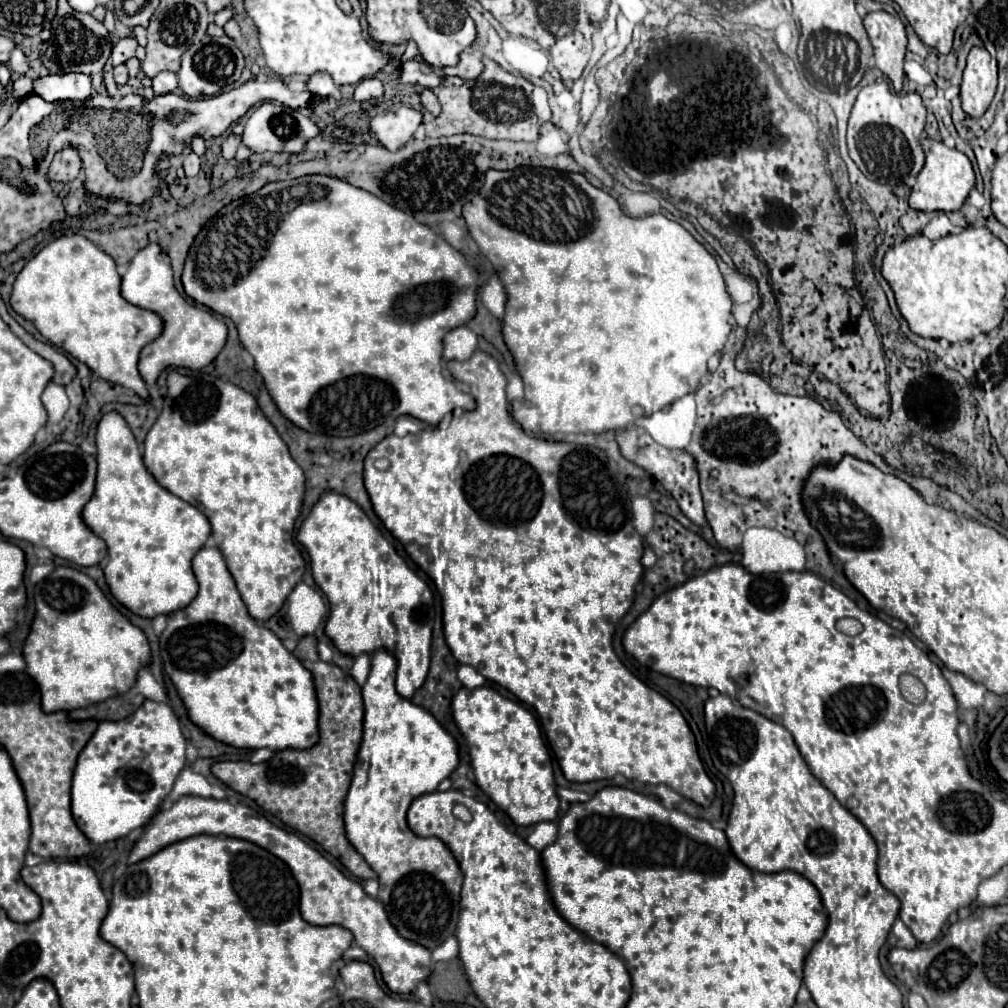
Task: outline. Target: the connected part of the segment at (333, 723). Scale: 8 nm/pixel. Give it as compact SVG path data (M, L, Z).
M303 636L293 654L313 674L319 702L319 742L309 750L283 750L283 754L275 754L273 760L267 760L263 764L231 760L215 762L211 766L211 772L235 792L255 800L263 810L277 816L283 824L323 846L323 850L335 856L353 876L361 880L377 878L363 856L349 844L343 830L343 800L351 784L353 762L363 732L361 688L339 666L321 662L315 646L315 636Z

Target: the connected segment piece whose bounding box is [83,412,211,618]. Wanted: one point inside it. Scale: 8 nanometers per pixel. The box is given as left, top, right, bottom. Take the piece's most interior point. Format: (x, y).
(151, 535)

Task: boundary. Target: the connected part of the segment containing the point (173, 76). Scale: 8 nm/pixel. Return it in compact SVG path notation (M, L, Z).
M161 72L153 78L153 90L155 94L167 94L177 88L177 72Z

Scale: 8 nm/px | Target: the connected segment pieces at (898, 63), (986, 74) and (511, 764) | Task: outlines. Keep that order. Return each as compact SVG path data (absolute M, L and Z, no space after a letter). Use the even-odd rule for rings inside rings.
M869 12L863 20L869 40L875 48L875 62L877 68L893 82L895 92L903 88L903 62L905 62L905 48L907 48L907 34L905 26L897 16L889 12Z
M971 48L961 82L961 104L971 118L981 118L995 96L997 64L985 48Z
M475 688L471 690L459 690L451 702L453 708L453 720L459 726L461 734L467 740L471 766L475 770L477 786L503 810L509 814L509 818L519 826L531 826L545 820L555 820L559 812L559 798L555 794L555 782L553 782L553 768L549 760L549 752L545 750L539 726L535 716L521 706L515 700L503 698L493 688Z

